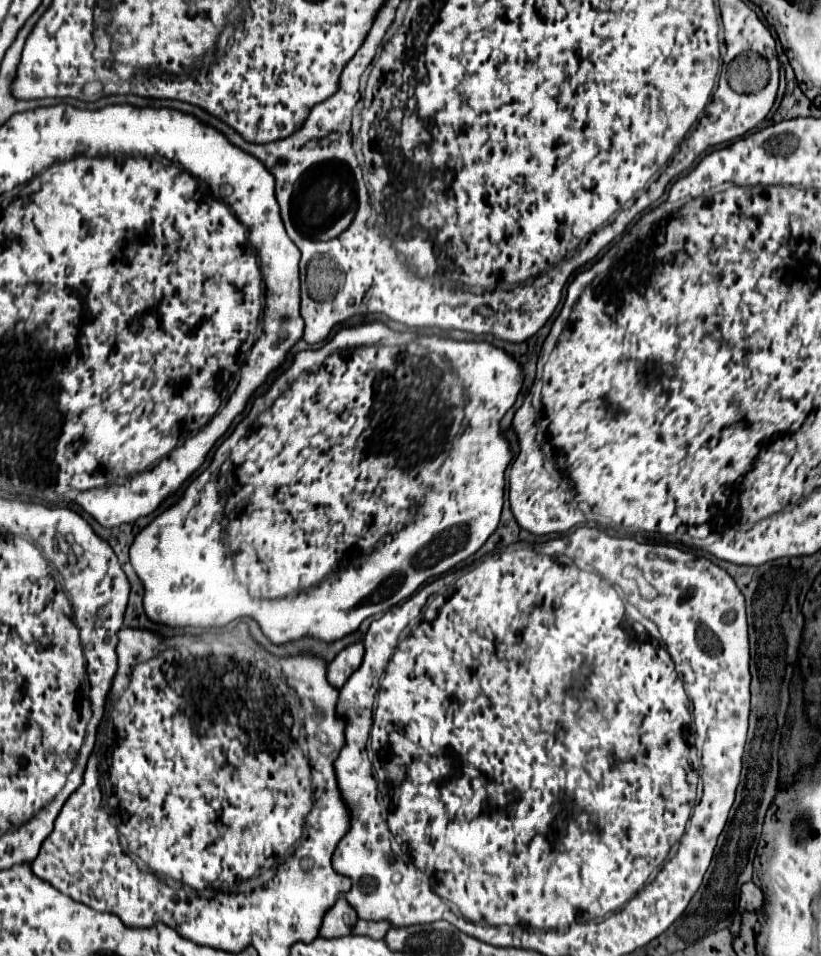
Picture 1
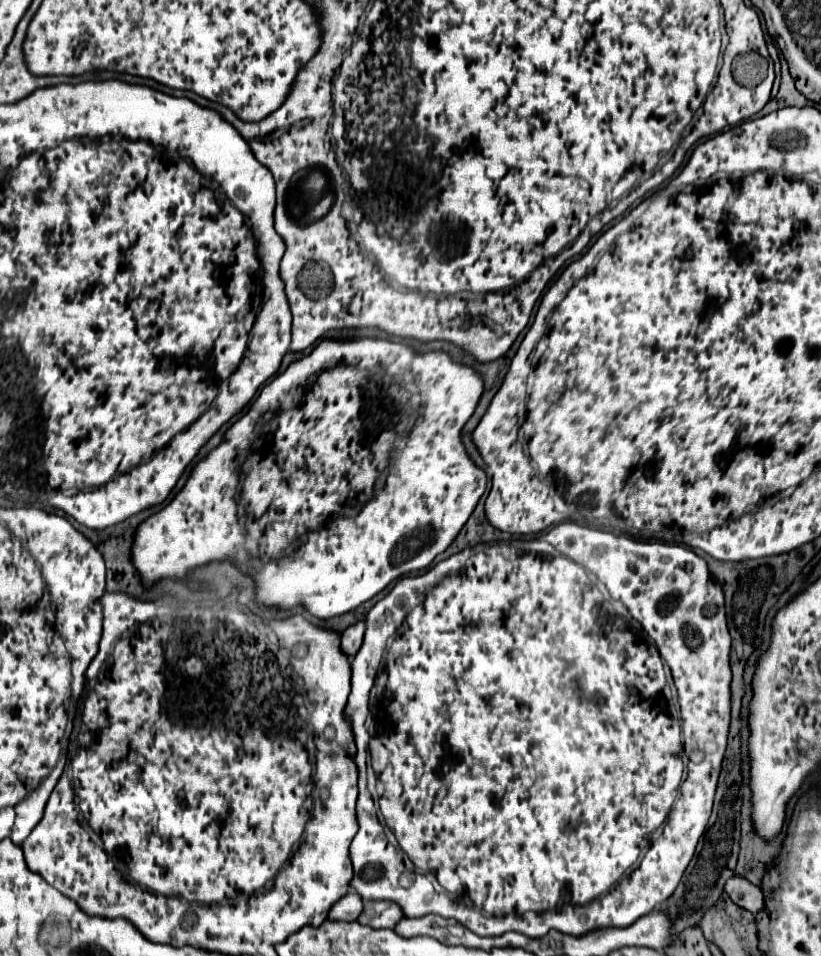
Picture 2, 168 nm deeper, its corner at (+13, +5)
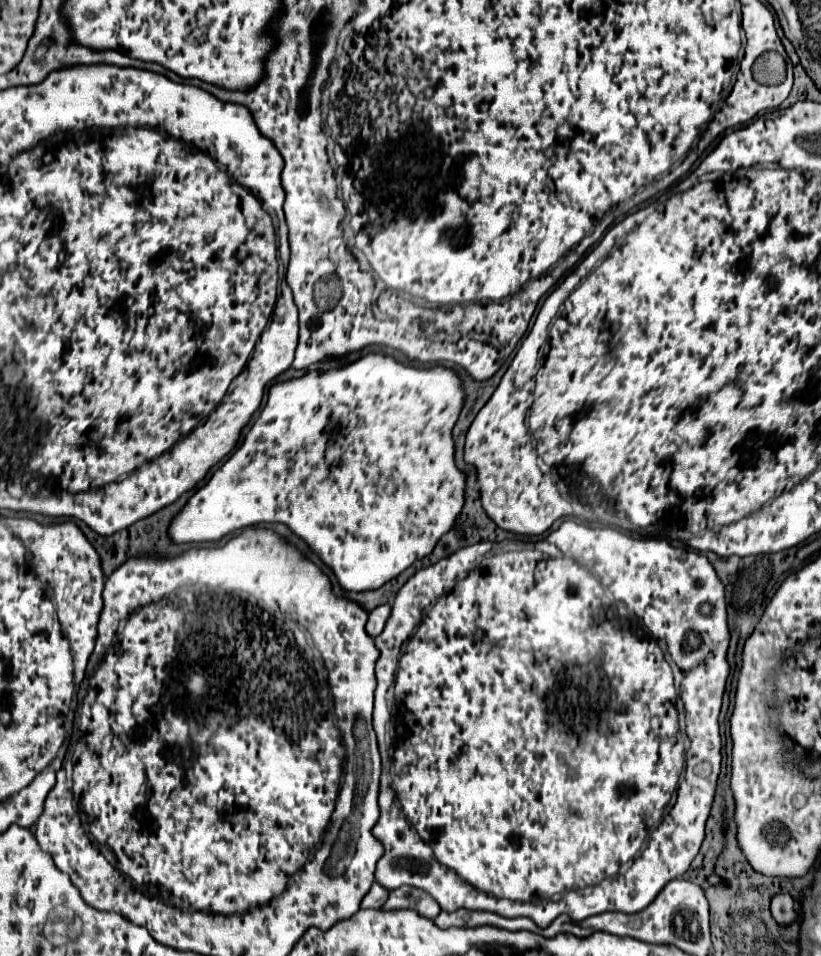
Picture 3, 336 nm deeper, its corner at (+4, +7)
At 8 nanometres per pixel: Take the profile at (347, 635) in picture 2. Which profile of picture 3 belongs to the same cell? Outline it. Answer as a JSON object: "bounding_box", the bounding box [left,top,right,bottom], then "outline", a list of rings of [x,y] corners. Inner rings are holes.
{"bounding_box":[365,604,391,636],"outline":[[[383,604],[383,606],[375,608],[373,612],[369,612],[369,620],[367,620],[367,626],[365,626],[369,636],[377,636],[379,632],[383,632],[383,626],[389,618],[389,612],[391,612],[389,604]]]}

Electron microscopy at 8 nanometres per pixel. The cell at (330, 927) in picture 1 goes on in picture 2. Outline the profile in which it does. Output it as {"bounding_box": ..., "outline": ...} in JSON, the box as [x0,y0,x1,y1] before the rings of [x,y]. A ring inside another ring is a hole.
{"bounding_box":[328,890,364,920],"outline":[[[350,890],[344,898],[340,898],[340,902],[336,902],[336,906],[332,906],[328,918],[330,920],[356,920],[360,916],[362,908],[364,908],[364,902],[362,902],[360,894]]]}

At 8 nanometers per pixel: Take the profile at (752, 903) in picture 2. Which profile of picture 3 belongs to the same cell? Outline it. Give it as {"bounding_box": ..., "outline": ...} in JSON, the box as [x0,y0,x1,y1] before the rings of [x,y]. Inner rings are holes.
{"bounding_box":[771,894,797,924],"outline":[[[777,894],[771,900],[771,914],[779,924],[791,924],[797,918],[795,902],[789,894]]]}

